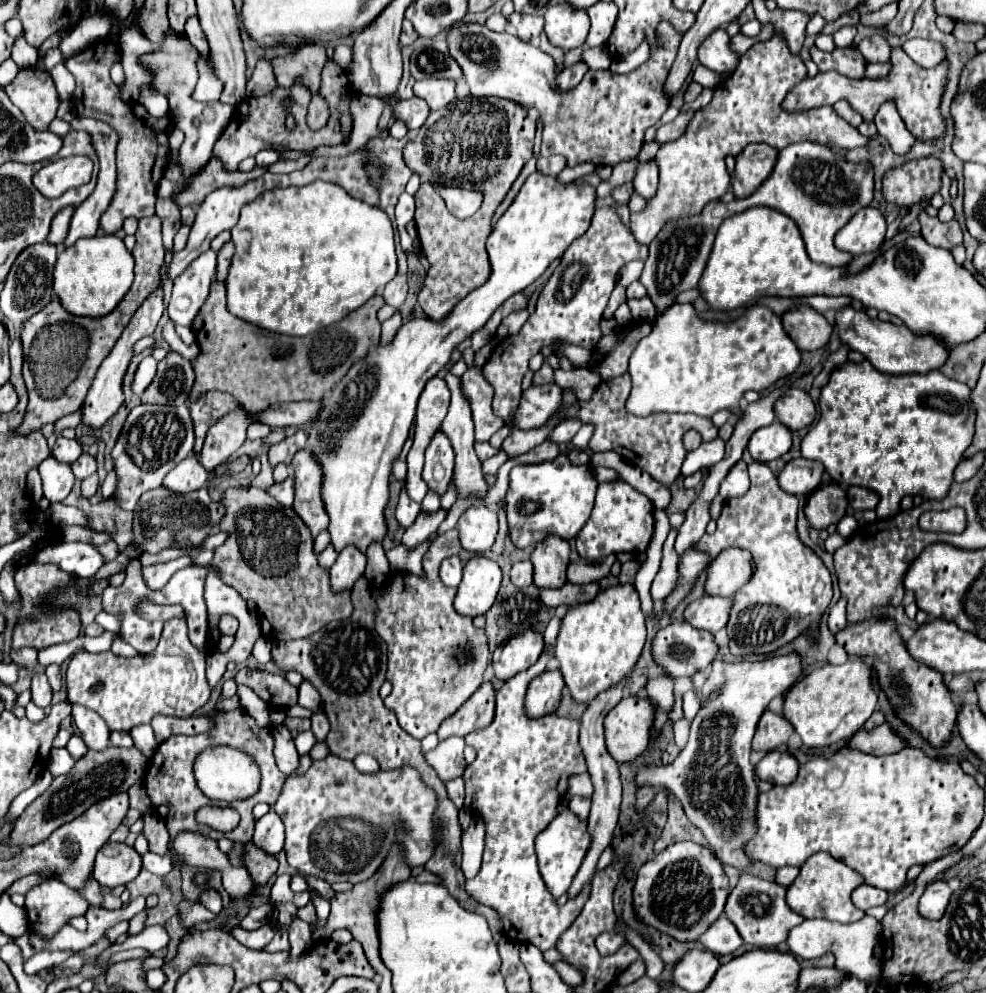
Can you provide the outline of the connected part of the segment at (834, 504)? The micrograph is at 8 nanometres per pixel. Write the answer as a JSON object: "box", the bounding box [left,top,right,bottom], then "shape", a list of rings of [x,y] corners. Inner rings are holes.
{"box":[803,484,847,530],"shape":[[[825,484],[815,490],[807,506],[803,508],[805,516],[815,530],[825,530],[829,524],[837,524],[847,510],[847,496],[839,484]]]}

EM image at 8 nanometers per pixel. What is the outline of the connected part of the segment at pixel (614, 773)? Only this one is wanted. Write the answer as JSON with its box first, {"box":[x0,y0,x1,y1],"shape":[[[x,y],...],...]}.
{"box":[569,682,623,898],"shape":[[[623,682],[611,690],[605,690],[603,694],[599,694],[591,704],[589,708],[585,710],[583,718],[581,718],[581,748],[583,748],[583,754],[585,754],[585,760],[587,760],[587,768],[589,768],[589,776],[591,776],[591,782],[593,782],[593,796],[591,796],[591,812],[589,812],[589,818],[587,818],[587,832],[591,834],[591,846],[583,858],[583,864],[579,868],[579,872],[575,874],[573,878],[573,884],[569,888],[569,898],[575,898],[579,894],[579,890],[583,890],[583,886],[587,882],[593,880],[595,872],[597,872],[597,860],[601,856],[601,852],[611,844],[611,838],[613,838],[613,830],[617,826],[617,818],[619,818],[619,804],[621,804],[621,790],[619,790],[619,764],[611,758],[611,754],[607,752],[607,746],[605,746],[605,734],[603,734],[603,720],[607,716],[607,712],[619,704],[619,700],[623,698]]]}

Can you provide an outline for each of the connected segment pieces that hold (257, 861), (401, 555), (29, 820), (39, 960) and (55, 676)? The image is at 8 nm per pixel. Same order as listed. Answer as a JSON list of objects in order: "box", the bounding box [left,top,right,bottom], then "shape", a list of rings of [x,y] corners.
[{"box":[245,842,277,886],"shape":[[[249,842],[245,846],[247,854],[245,854],[245,864],[247,864],[247,870],[255,882],[255,886],[261,886],[269,880],[271,874],[277,872],[277,860],[269,854],[265,854],[261,848],[257,848],[253,842]]]},{"box":[385,538,431,574],"shape":[[[431,538],[423,540],[417,548],[409,550],[409,548],[403,548],[403,544],[391,548],[385,552],[387,560],[389,560],[389,568],[399,568],[403,572],[415,572],[415,574],[423,574],[421,572],[421,558],[423,554],[429,550],[431,546]]]},{"box":[9,746,147,846],"shape":[[[109,746],[107,750],[101,750],[101,752],[89,750],[83,758],[79,758],[75,762],[75,766],[69,774],[53,778],[53,782],[45,790],[45,794],[41,794],[27,806],[27,810],[15,822],[15,828],[9,836],[9,844],[15,844],[15,846],[37,844],[37,842],[45,840],[53,830],[63,826],[65,822],[71,822],[73,818],[83,814],[91,804],[95,804],[107,796],[127,792],[135,782],[139,782],[143,778],[145,762],[147,762],[147,758],[135,746],[131,750],[113,748],[113,746]]]},{"box":[25,950,75,974],"shape":[[[61,950],[61,952],[41,952],[41,954],[35,954],[29,962],[25,962],[25,974],[37,974],[45,968],[53,968],[57,966],[59,962],[63,962],[67,956],[75,954],[72,950]]]},{"box":[45,666,63,692],"shape":[[[47,666],[45,674],[47,674],[47,678],[49,678],[49,684],[51,684],[51,686],[53,686],[53,690],[57,692],[57,688],[61,688],[61,686],[63,686],[63,680],[61,680],[61,670],[59,670],[59,666]]]}]

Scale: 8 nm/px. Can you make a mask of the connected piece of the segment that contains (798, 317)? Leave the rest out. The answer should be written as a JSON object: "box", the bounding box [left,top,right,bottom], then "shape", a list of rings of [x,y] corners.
{"box":[781,306,833,350],"shape":[[[799,306],[781,316],[783,328],[799,350],[819,350],[829,342],[833,326],[811,306]]]}

